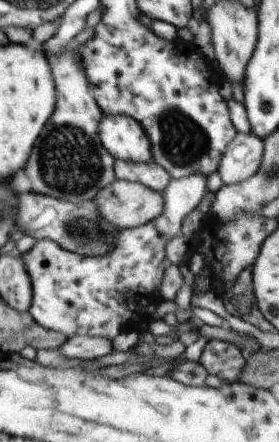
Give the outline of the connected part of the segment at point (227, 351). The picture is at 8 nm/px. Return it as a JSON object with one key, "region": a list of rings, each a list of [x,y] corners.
{"region":[[[211,339],[206,343],[198,362],[210,375],[216,375],[222,381],[240,382],[245,357],[233,343]]]}

